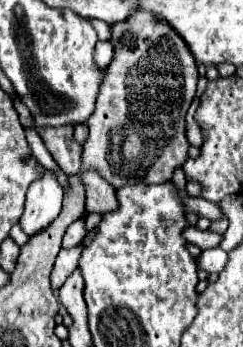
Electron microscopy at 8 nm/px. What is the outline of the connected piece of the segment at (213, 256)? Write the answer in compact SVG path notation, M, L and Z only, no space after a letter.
M220 247L202 249L200 255L196 257L196 265L198 265L198 269L204 269L208 273L220 273L226 265L226 251L222 251Z

